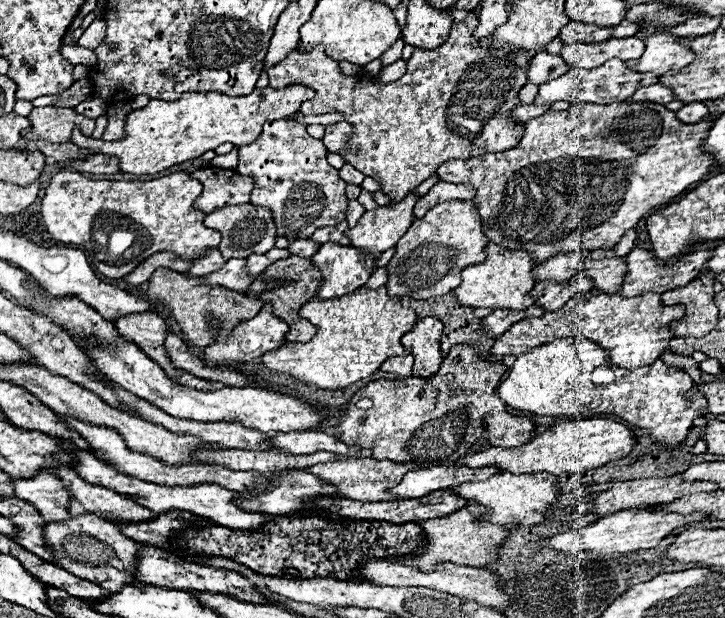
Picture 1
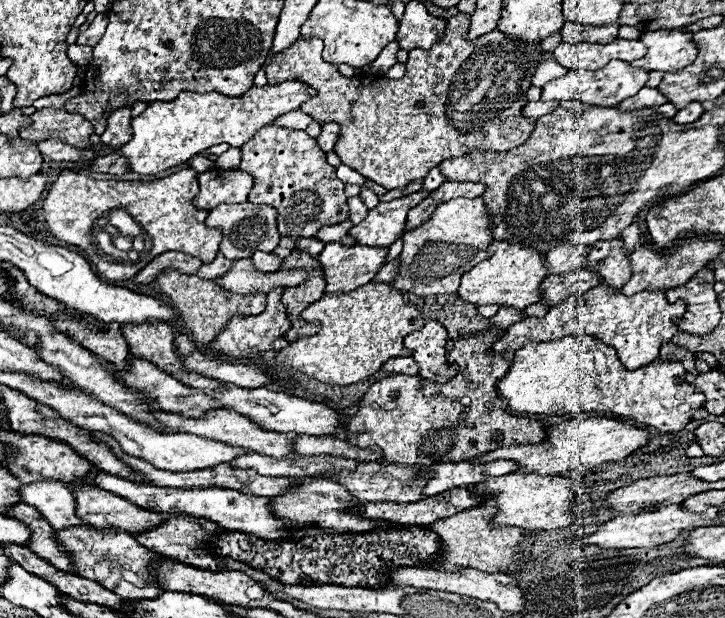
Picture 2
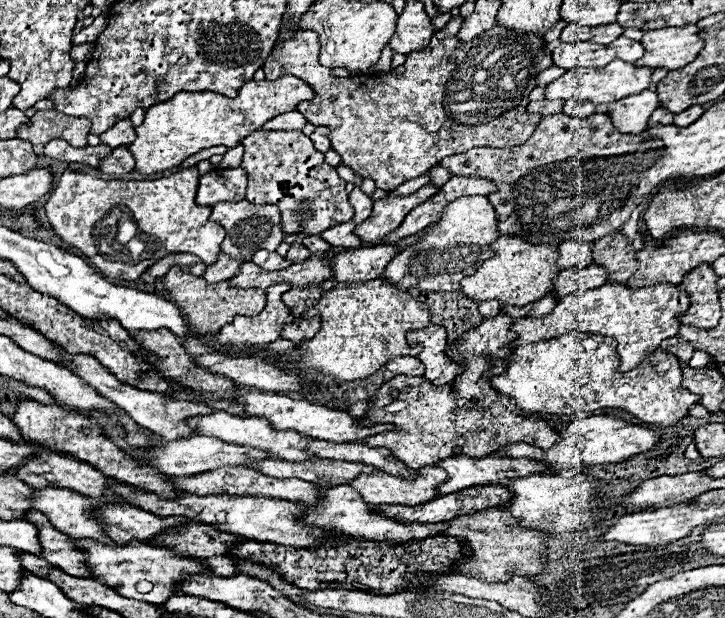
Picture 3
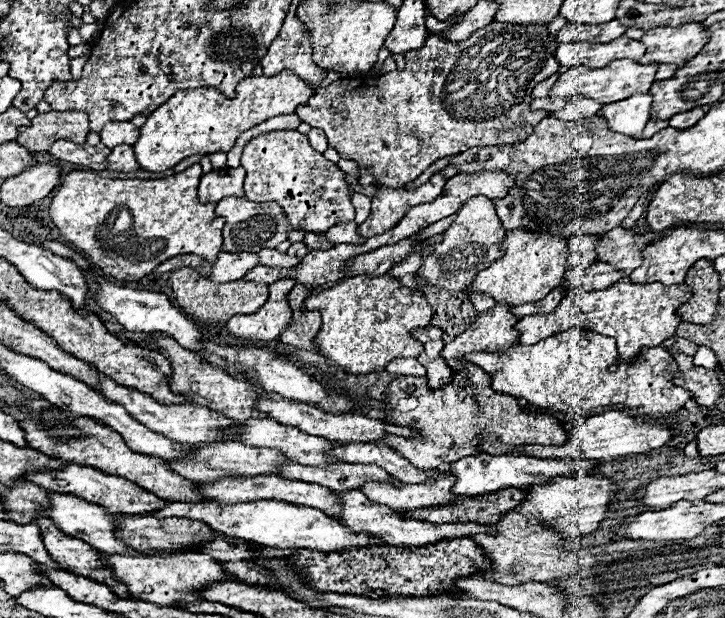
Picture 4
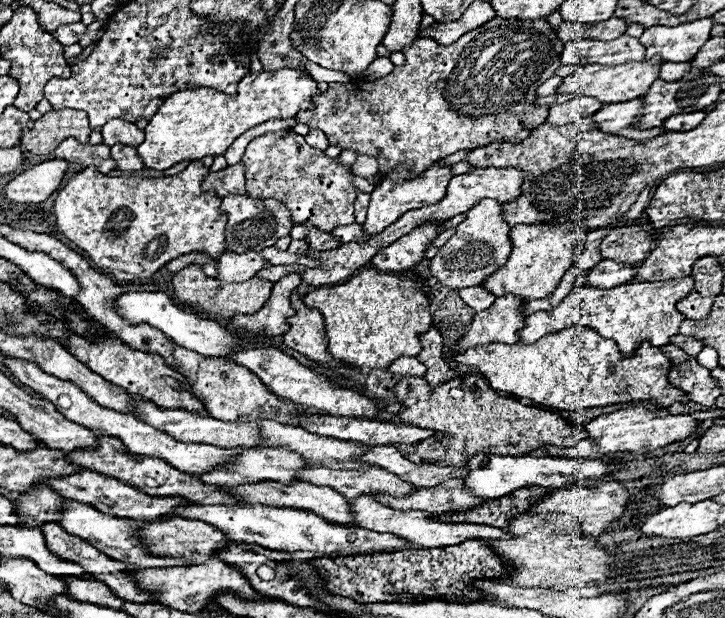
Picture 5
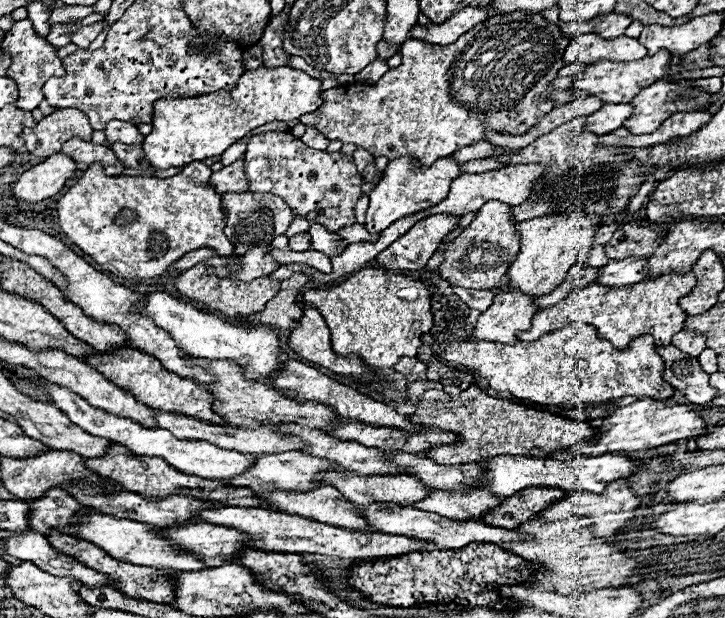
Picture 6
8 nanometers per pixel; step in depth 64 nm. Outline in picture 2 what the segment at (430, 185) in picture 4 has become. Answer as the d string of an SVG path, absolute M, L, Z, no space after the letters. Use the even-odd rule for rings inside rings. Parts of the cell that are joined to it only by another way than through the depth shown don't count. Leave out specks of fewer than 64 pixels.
M420 190L392 202L380 202L358 226L350 230L350 234L356 238L358 244L388 248L402 236L402 224L406 224L408 210L414 208L414 204L420 204L420 200L424 200L426 196L430 194Z

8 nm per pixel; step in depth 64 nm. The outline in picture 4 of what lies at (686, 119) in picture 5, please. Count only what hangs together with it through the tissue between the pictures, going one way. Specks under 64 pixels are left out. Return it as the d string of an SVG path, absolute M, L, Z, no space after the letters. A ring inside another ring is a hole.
M694 108L694 110L690 110L690 112L680 112L678 116L672 116L672 118L668 120L668 126L670 126L670 128L686 130L686 128L692 128L702 116L704 116L704 110L702 110L702 108Z

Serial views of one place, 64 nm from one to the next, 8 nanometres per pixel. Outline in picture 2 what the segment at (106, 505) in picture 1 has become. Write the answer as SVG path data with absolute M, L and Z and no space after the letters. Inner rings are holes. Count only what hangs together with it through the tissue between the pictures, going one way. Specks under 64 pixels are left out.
M72 484L78 504L78 516L84 518L94 528L114 526L126 534L142 534L154 526L164 524L170 516L162 516L158 512L150 512L122 500L112 492L104 492L100 488L88 484Z

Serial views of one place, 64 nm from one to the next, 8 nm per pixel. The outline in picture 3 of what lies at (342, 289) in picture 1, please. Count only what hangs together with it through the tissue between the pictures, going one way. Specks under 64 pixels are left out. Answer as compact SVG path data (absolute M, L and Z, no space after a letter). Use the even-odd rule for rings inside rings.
M390 244L340 252L334 258L330 258L330 264L334 268L332 280L336 284L346 284L346 282L368 282L380 278L396 254L398 248Z

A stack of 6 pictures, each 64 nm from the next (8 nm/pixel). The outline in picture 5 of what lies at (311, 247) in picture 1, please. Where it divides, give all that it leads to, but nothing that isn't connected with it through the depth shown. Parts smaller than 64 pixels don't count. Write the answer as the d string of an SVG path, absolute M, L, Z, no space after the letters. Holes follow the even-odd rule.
M310 228L308 236L306 236L306 242L310 244L310 248L314 250L320 250L320 252L326 252L330 248L338 248L340 242L330 234L330 232L322 232L320 228Z

